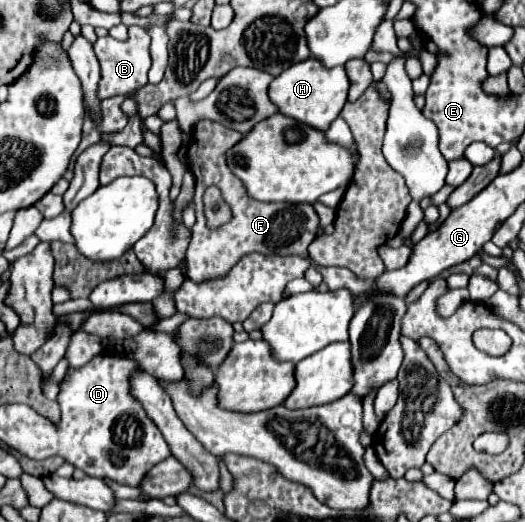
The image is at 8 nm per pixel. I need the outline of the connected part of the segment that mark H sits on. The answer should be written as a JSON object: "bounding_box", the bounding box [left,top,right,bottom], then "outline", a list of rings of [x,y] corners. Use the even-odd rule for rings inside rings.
{"bounding_box":[268,58,348,132],"outline":[[[308,58],[302,64],[294,64],[286,68],[280,76],[276,76],[270,84],[268,96],[270,100],[278,106],[280,114],[294,118],[302,124],[310,124],[312,128],[326,132],[330,124],[338,118],[342,106],[346,104],[346,94],[348,94],[348,76],[344,66],[336,68],[322,68],[318,60]]]}

